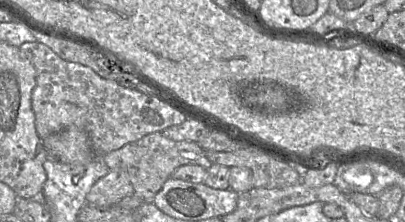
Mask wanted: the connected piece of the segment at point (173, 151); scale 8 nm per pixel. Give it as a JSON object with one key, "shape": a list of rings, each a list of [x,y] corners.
{"shape":[[[160,132],[148,134],[118,150],[103,155],[101,158],[110,170],[121,169],[127,173],[134,194],[138,195],[143,202],[153,202],[155,195],[178,167],[194,164],[208,170],[212,165],[205,156],[205,151],[197,142],[173,141]]]}

